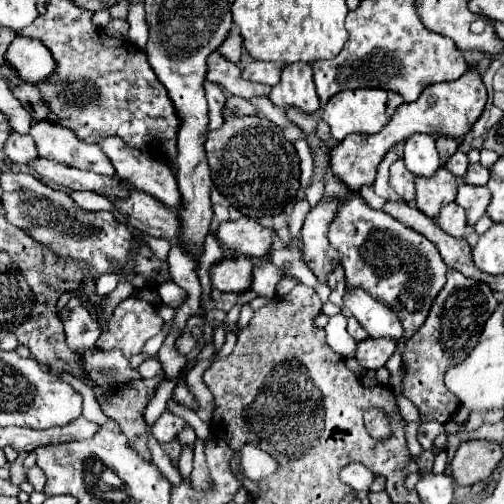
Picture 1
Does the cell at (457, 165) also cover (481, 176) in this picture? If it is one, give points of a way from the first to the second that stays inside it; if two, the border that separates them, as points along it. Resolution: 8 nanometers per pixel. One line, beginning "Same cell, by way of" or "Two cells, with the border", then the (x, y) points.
Two cells, with the border (462, 180), (464, 174), (466, 174), (467, 172), (469, 163)

